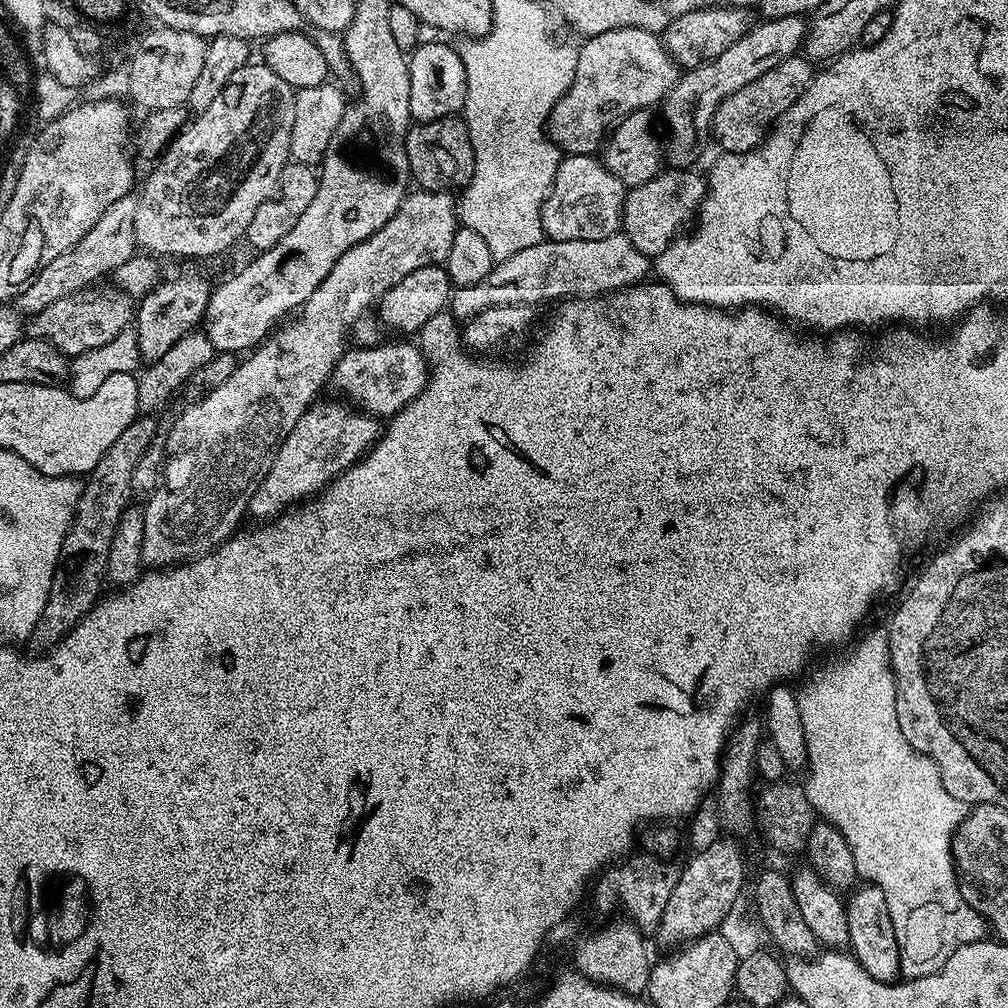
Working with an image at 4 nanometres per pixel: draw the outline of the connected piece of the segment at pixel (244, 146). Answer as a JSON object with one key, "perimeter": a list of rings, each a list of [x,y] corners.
{"perimeter":[[[249,62],[242,65],[238,70],[234,70],[234,74],[229,78],[228,85],[224,87],[218,94],[218,98],[214,98],[214,102],[210,102],[210,106],[206,106],[199,113],[200,116],[196,121],[185,123],[172,140],[171,144],[164,149],[162,155],[155,161],[156,169],[149,174],[144,180],[144,189],[138,192],[136,196],[136,217],[134,218],[134,226],[136,227],[137,245],[145,253],[151,254],[153,257],[160,256],[216,256],[219,252],[224,252],[236,239],[243,237],[250,226],[250,218],[254,218],[254,214],[258,210],[258,206],[262,206],[262,202],[277,195],[280,187],[280,175],[284,169],[284,165],[289,163],[290,157],[290,130],[294,127],[294,102],[296,94],[292,87],[286,82],[282,82],[282,78],[278,78],[278,74],[274,74],[274,70],[270,70],[267,64],[263,62]]]}

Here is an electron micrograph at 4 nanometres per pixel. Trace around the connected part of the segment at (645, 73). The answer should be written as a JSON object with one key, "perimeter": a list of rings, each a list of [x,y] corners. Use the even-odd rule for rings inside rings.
{"perimeter":[[[615,28],[606,34],[587,37],[583,43],[576,53],[574,82],[550,110],[546,125],[548,139],[560,148],[561,153],[569,156],[593,155],[619,120],[640,108],[651,109],[652,104],[659,105],[682,75],[681,69],[672,61],[672,55],[664,49],[663,39],[654,32],[641,28]]]}

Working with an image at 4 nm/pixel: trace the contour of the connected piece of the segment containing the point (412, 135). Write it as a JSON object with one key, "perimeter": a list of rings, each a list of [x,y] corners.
{"perimeter":[[[459,116],[434,118],[434,122],[413,123],[404,136],[404,149],[408,159],[408,171],[411,179],[416,180],[421,189],[429,192],[446,192],[463,189],[470,182],[474,170],[474,150],[470,146],[470,134],[466,122]]]}

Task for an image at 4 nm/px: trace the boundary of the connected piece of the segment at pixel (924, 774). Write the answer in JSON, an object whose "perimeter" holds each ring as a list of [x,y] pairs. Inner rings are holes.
{"perimeter":[[[883,627],[876,628],[852,653],[849,654],[848,660],[841,662],[837,668],[824,668],[821,672],[816,672],[812,676],[812,680],[805,682],[801,688],[796,692],[796,701],[798,702],[798,710],[802,714],[802,730],[806,734],[806,754],[808,755],[808,763],[806,765],[806,773],[808,777],[802,780],[802,787],[806,798],[810,802],[810,806],[817,812],[827,823],[832,824],[840,831],[842,838],[846,838],[846,846],[850,846],[850,854],[854,854],[854,866],[856,867],[857,877],[861,881],[869,884],[877,884],[882,890],[882,894],[886,894],[886,906],[890,910],[890,922],[894,922],[894,934],[898,940],[898,950],[900,951],[900,976],[913,980],[914,978],[922,978],[926,974],[934,974],[934,970],[938,970],[942,966],[942,962],[946,962],[946,958],[950,954],[954,954],[954,950],[958,950],[958,946],[966,946],[975,940],[985,939],[986,936],[986,922],[978,914],[978,910],[974,910],[962,898],[960,893],[960,882],[956,879],[956,864],[952,861],[952,838],[955,836],[958,826],[964,821],[966,815],[966,806],[958,798],[954,798],[954,794],[950,794],[950,790],[946,790],[946,786],[942,786],[942,778],[938,766],[934,763],[929,756],[923,756],[918,750],[914,750],[914,746],[910,746],[910,742],[906,742],[906,738],[902,734],[902,730],[898,726],[898,714],[896,713],[896,678],[892,674],[892,663],[888,661],[888,633]]]}

